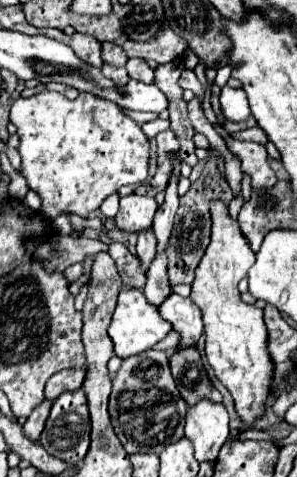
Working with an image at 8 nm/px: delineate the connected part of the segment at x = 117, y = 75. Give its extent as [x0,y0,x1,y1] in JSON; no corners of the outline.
[101,63,129,85]

